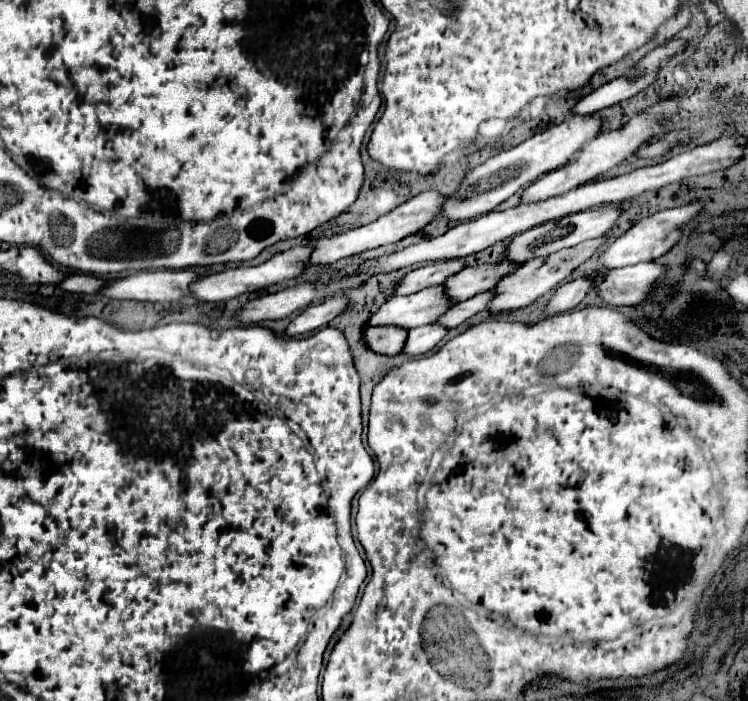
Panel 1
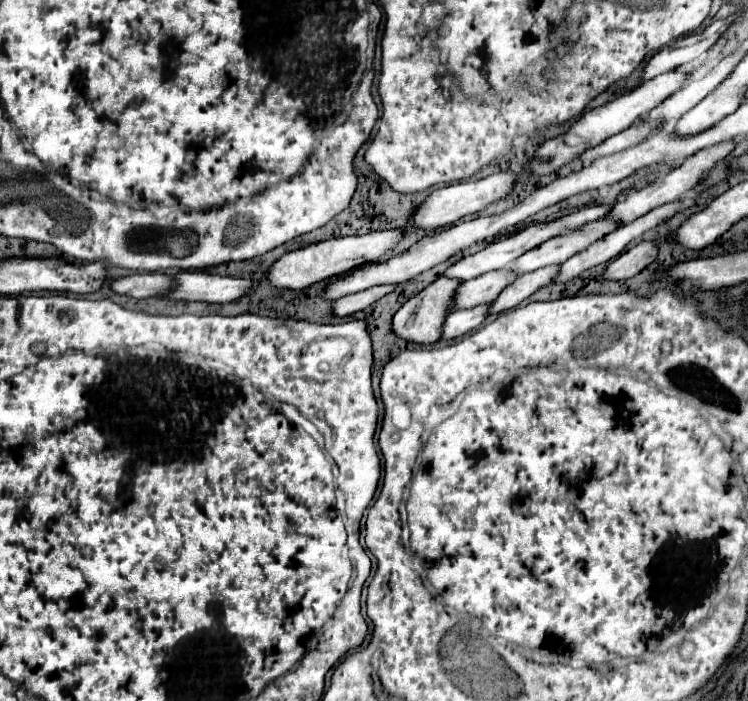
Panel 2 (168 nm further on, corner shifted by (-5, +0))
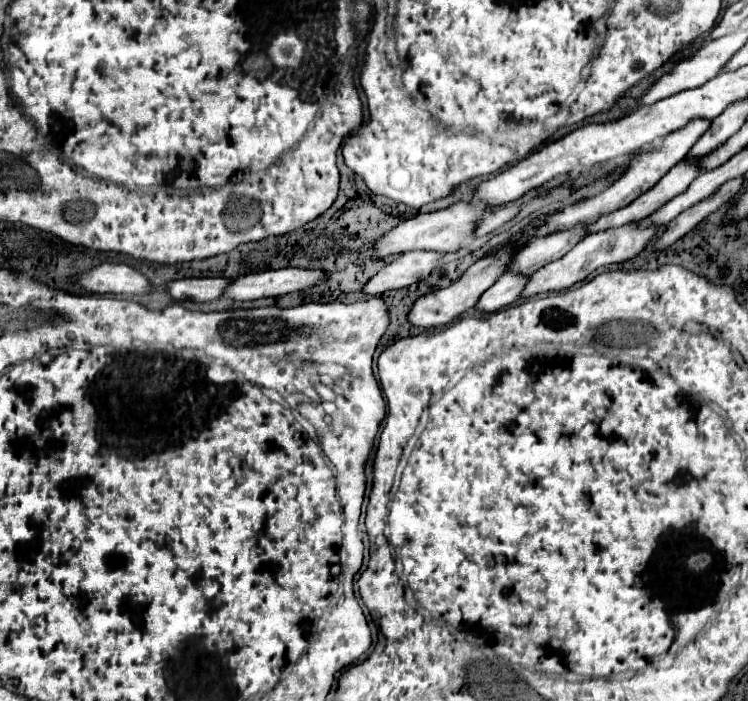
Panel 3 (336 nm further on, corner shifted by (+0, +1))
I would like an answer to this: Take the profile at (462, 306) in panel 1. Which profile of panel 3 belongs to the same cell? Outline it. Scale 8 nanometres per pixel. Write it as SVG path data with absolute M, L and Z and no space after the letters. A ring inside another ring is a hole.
M632 221L632 223L622 225L622 227L612 227L612 229L606 229L606 231L600 231L600 233L592 233L586 239L582 239L562 259L552 261L548 265L544 265L542 269L538 269L536 273L532 273L526 289L522 291L522 297L534 297L538 293L550 293L550 291L568 289L568 287L584 281L590 273L594 273L600 267L628 261L628 259L636 257L638 253L642 253L644 247L650 241L656 239L656 233L658 233L658 229L640 229L640 221Z

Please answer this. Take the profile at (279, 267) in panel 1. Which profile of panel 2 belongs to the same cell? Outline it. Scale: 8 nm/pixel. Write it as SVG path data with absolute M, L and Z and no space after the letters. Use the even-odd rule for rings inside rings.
M383 230L383 232L371 232L365 236L345 236L345 238L331 238L323 242L309 244L305 248L287 252L281 256L265 274L267 282L273 288L291 288L291 290L301 290L307 288L319 280L327 280L339 274L349 272L351 268L377 260L381 258L387 250L391 250L399 240L403 238L403 230Z

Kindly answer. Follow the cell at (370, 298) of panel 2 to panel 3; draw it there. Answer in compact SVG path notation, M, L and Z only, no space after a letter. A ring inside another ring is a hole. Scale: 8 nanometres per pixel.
M408 251L408 253L402 253L396 261L388 263L384 269L378 271L378 275L374 275L366 283L364 293L380 295L388 289L400 289L400 287L408 287L416 281L422 281L430 275L434 265L442 257L444 257L444 253L438 253L438 251Z

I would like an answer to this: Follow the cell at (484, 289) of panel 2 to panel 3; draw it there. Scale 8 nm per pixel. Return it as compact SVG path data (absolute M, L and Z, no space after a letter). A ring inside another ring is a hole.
M580 225L580 229L564 229L564 233L552 233L552 237L544 237L544 241L532 241L516 255L516 261L512 261L510 269L518 269L520 273L534 273L550 261L564 257L568 249L572 249L588 235L584 229L588 229L588 225Z

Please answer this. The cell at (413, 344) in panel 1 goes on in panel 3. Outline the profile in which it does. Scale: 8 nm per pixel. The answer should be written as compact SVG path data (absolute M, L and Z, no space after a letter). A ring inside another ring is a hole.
M506 271L494 285L492 289L486 289L478 301L478 307L482 311L498 311L506 305L512 305L520 299L520 289L528 283L530 275L522 275L516 271Z

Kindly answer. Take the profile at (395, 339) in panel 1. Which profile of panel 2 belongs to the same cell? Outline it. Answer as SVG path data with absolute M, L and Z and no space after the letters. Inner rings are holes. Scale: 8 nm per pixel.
M437 278L433 284L429 284L425 290L421 290L419 294L415 294L413 298L409 298L393 316L393 332L413 344L433 344L439 340L441 334L441 324L445 320L445 316L449 314L449 304L453 298L455 288L459 286L459 280L451 280L451 278Z

